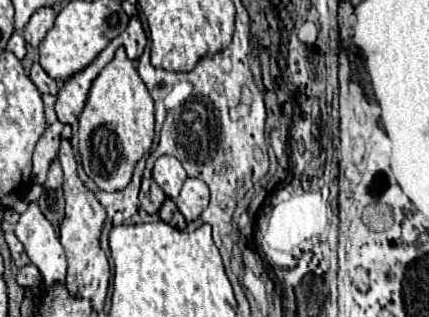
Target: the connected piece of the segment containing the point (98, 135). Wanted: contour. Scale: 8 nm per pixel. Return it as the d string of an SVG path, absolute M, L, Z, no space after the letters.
M124 47L116 49L114 59L94 79L86 107L80 113L78 139L82 165L104 191L124 189L132 177L134 165L150 149L154 139L154 99Z

